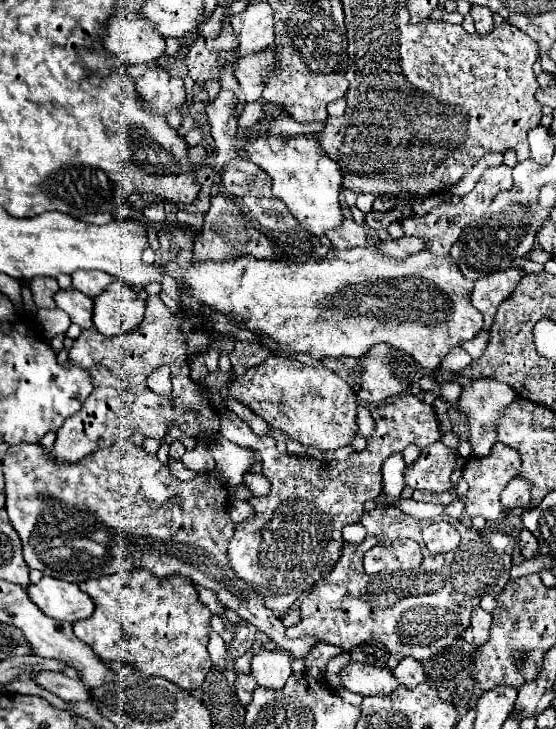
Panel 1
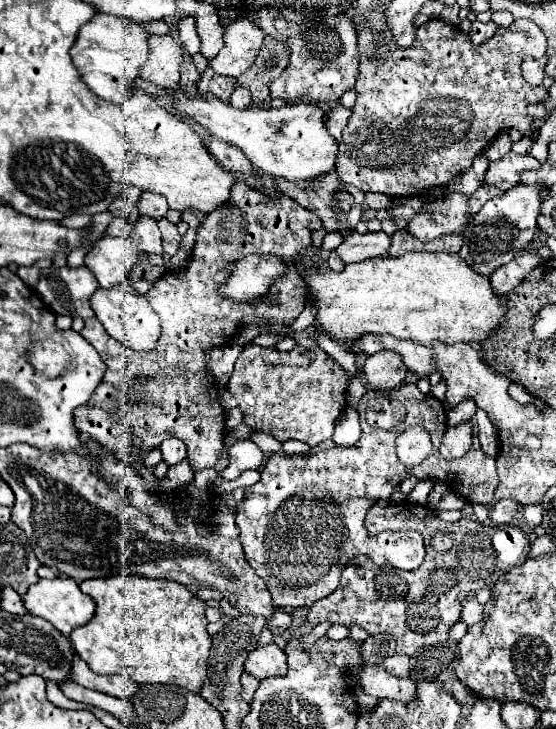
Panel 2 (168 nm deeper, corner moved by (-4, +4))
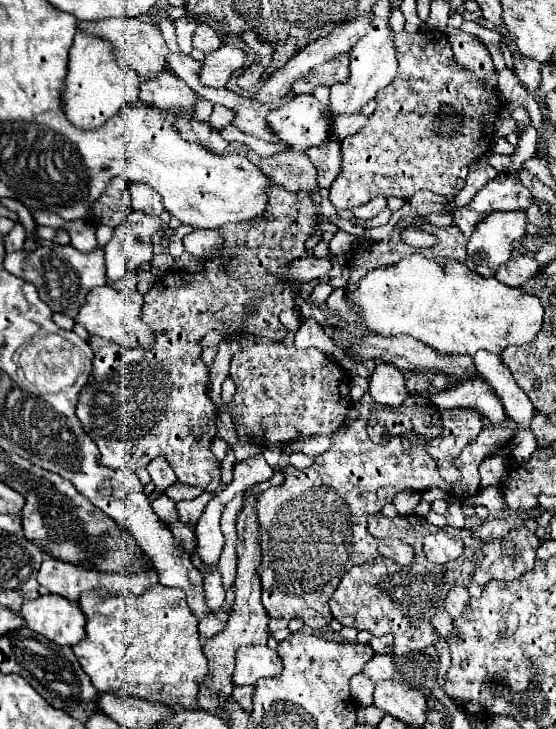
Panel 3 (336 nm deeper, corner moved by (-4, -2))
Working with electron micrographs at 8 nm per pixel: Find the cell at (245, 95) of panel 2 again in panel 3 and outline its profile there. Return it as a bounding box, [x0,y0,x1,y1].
[210,106,234,128]

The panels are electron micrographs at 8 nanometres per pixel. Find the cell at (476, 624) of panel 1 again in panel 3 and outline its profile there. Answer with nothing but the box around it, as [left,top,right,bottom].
[444,586,470,618]

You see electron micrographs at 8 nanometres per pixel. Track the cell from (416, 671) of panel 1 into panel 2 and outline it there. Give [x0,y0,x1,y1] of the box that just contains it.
[382,654,410,676]

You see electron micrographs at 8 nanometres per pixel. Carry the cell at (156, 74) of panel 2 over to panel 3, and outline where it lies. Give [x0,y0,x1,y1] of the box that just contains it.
[78,18,170,80]

